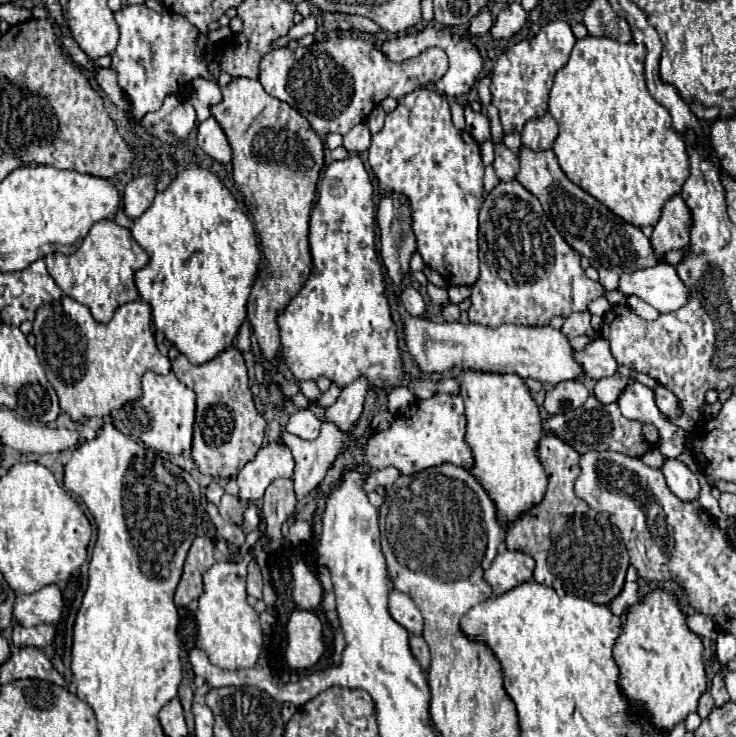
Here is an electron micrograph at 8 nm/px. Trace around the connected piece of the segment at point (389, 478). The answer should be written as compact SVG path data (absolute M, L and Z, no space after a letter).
M384 468L384 470L372 470L370 474L368 474L368 478L366 478L366 484L364 484L364 488L366 488L366 492L372 492L372 490L376 490L378 486L386 486L386 488L390 488L394 482L396 482L396 478L400 476L400 472L396 470L396 468Z

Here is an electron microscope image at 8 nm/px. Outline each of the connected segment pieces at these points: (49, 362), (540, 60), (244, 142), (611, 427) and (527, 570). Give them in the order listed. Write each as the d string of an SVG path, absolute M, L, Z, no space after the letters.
M62 296L60 300L38 308L32 332L36 336L34 348L60 398L60 408L76 422L84 416L108 416L128 400L140 398L140 380L144 372L170 372L170 360L156 348L152 312L150 304L144 300L122 304L110 322L98 324L88 306L70 296Z
M566 22L546 24L536 38L522 40L504 52L492 70L492 104L500 110L504 132L522 132L530 118L542 116L548 110L548 92L558 68L564 68L576 38Z
M234 78L230 84L222 88L222 102L212 104L210 112L218 120L220 128L224 130L232 146L234 182L244 196L244 202L254 218L256 234L260 238L262 264L258 268L258 276L254 280L252 294L248 298L248 320L254 326L254 334L258 338L258 346L264 358L272 360L280 348L276 316L284 310L288 300L298 294L298 290L302 288L302 284L306 282L312 270L312 258L308 248L308 220L310 220L312 202L316 198L316 182L324 166L324 144L310 128L306 118L302 118L286 102L270 96L258 80Z
M590 396L584 402L584 406L580 406L578 410L550 416L546 420L544 430L558 434L566 444L570 444L580 454L586 454L590 450L616 450L632 458L642 458L646 452L658 448L658 430L652 424L628 420L620 414L620 408L616 402L606 406L598 402L594 396Z
M500 548L492 566L484 572L484 580L492 586L494 594L500 596L510 588L532 580L534 560L524 552L514 552L508 548Z

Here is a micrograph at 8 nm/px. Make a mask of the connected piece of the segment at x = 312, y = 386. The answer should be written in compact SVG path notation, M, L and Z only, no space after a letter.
M302 380L300 382L300 392L308 398L308 400L318 400L320 398L320 390L318 390L318 386L316 386L316 382L314 380Z

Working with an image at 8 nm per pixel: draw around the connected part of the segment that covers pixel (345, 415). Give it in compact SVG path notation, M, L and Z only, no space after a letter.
M358 378L354 384L346 386L340 392L338 400L326 410L324 420L334 420L334 424L338 424L342 432L350 432L350 424L354 424L354 420L362 416L366 390L368 390L368 384L364 378Z

